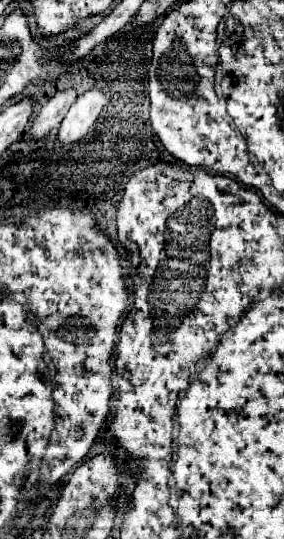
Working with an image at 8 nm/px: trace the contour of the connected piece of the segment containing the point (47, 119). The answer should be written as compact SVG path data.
M67 88L67 90L59 90L55 92L47 104L41 106L33 126L31 126L31 134L35 138L43 138L47 136L53 128L59 128L61 120L65 118L69 106L73 104L73 100L77 98L77 90L75 88Z

